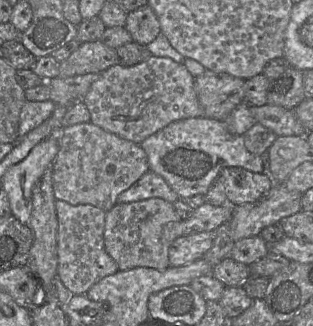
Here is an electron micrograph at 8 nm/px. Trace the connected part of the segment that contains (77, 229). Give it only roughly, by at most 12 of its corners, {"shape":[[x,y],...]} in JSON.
{"shape":[[58,199],[57,275],[86,294],[119,270],[106,212]]}

